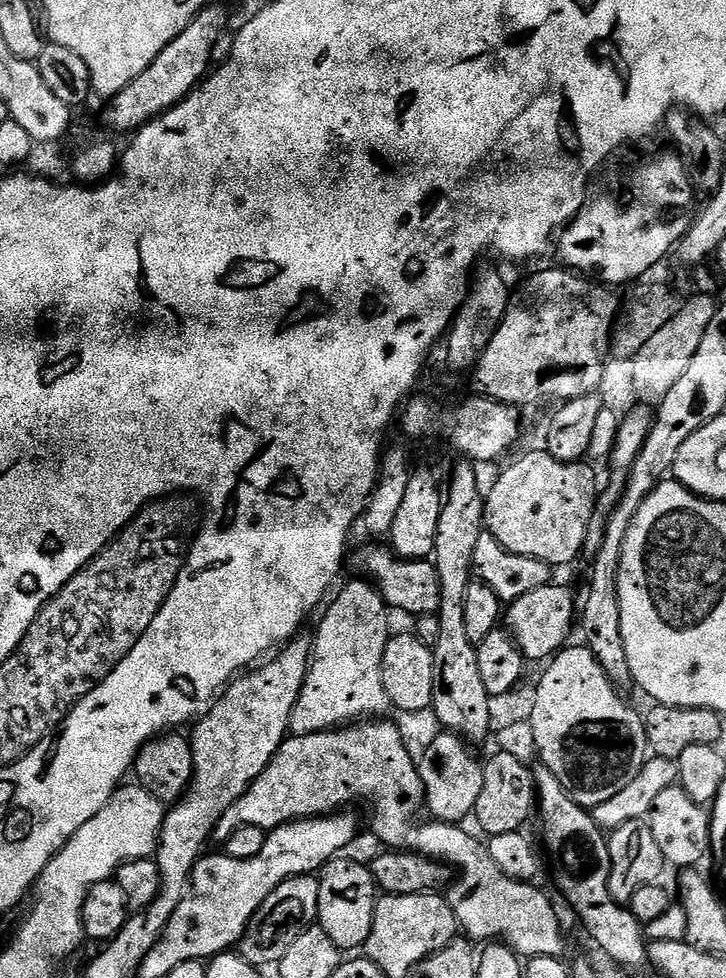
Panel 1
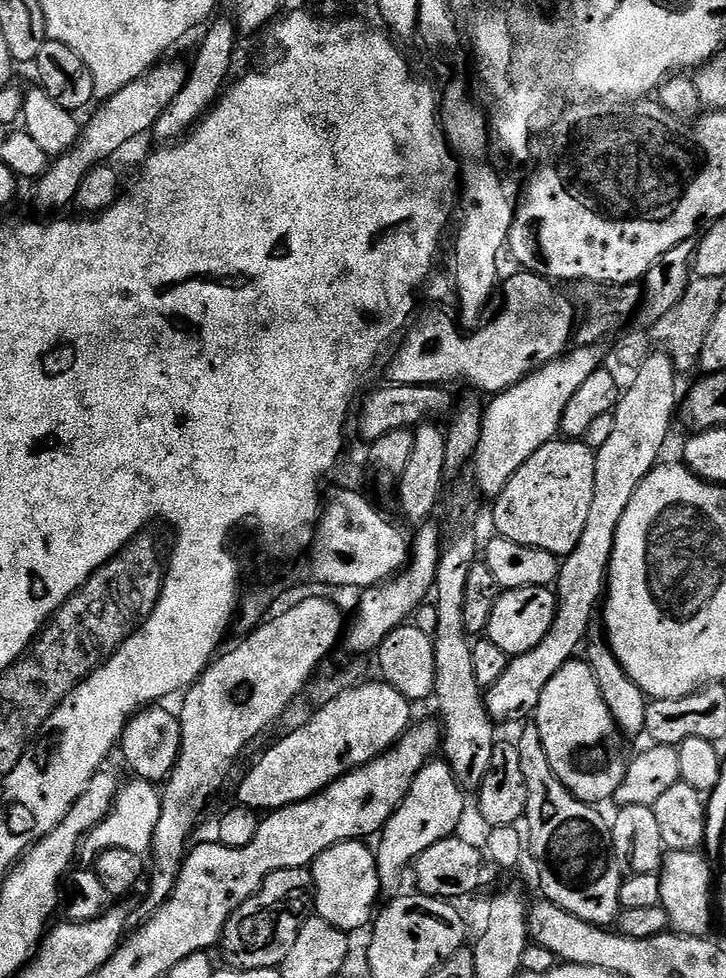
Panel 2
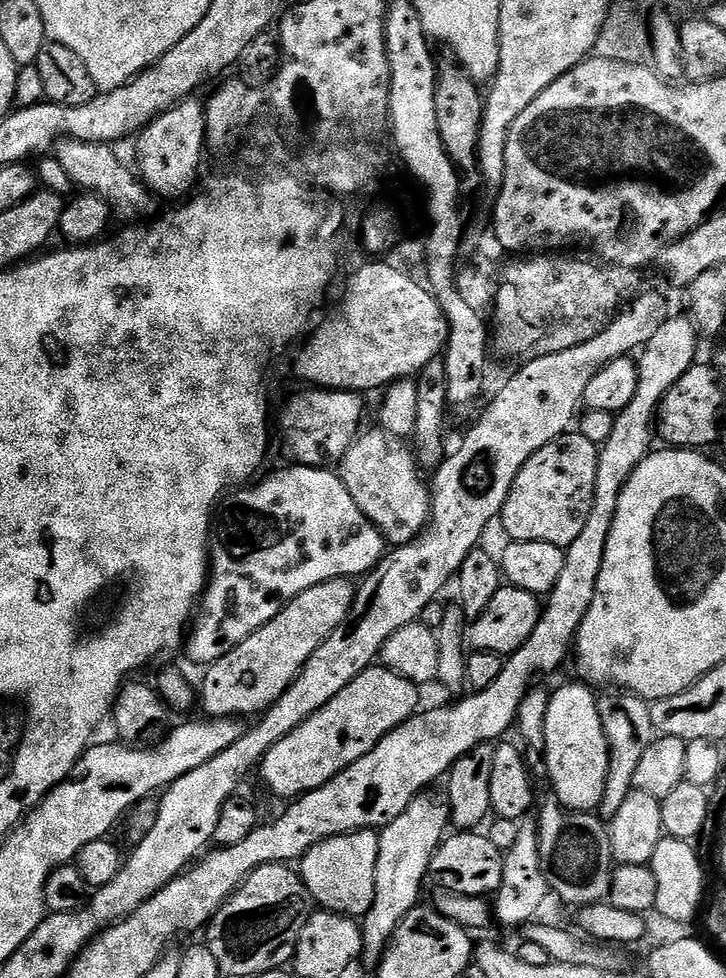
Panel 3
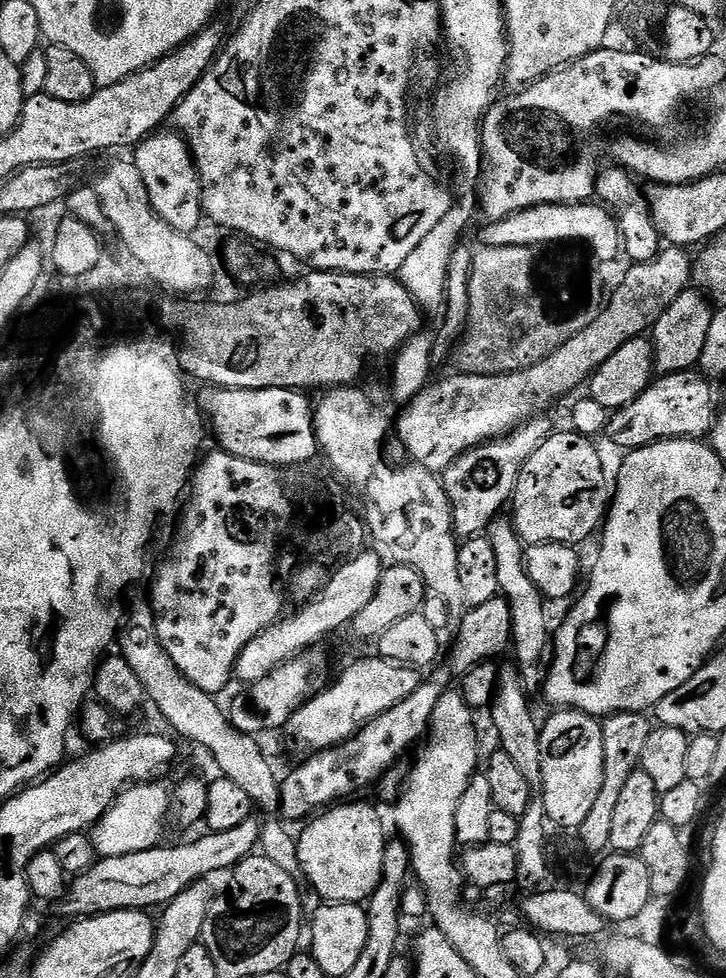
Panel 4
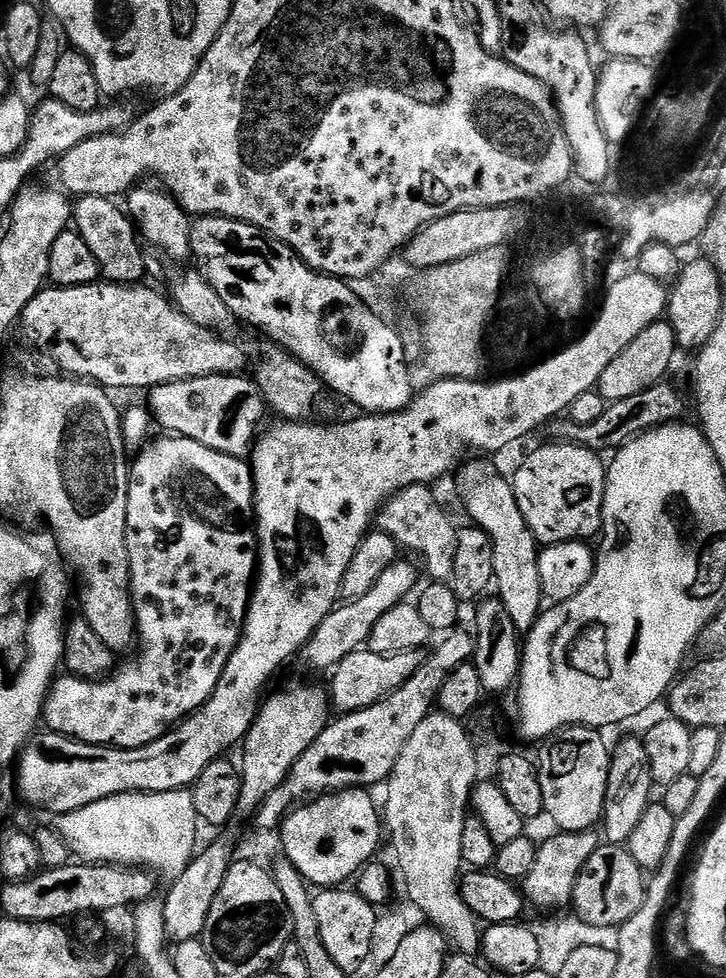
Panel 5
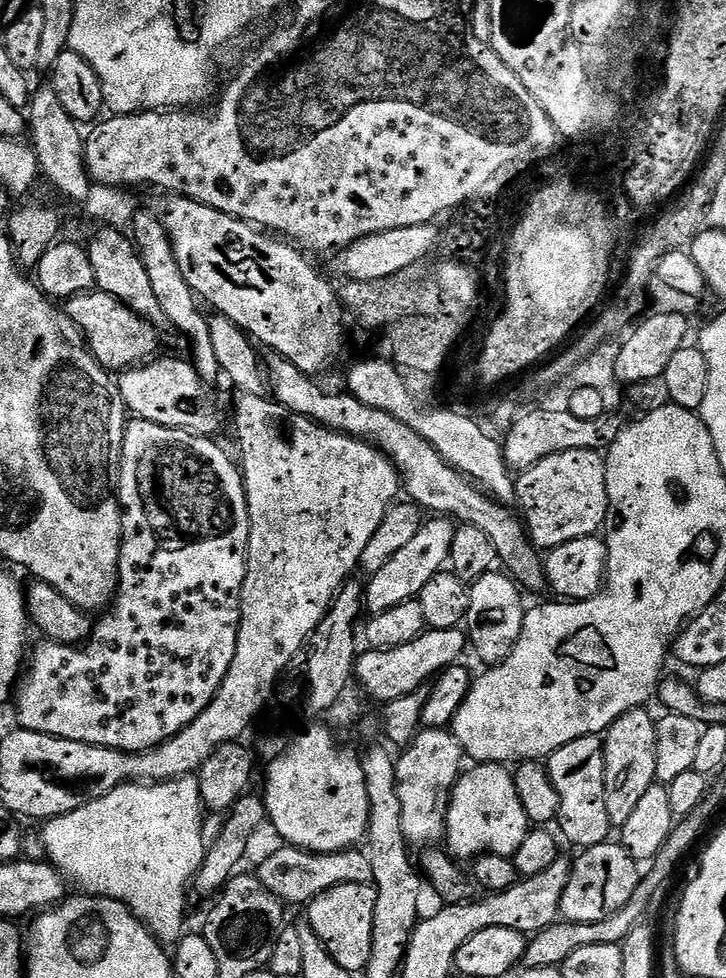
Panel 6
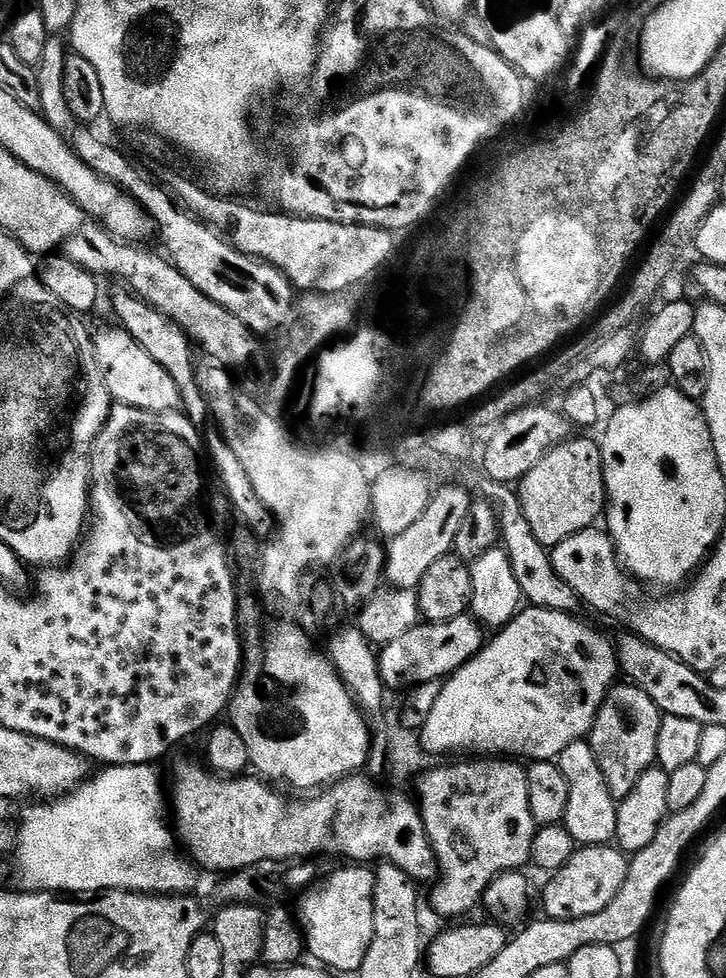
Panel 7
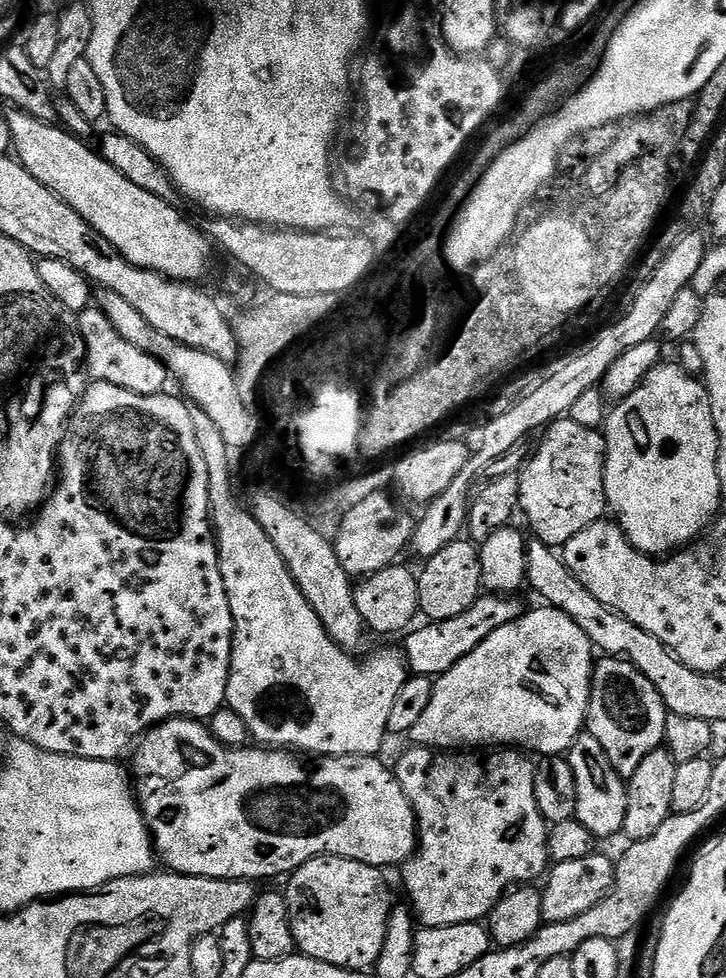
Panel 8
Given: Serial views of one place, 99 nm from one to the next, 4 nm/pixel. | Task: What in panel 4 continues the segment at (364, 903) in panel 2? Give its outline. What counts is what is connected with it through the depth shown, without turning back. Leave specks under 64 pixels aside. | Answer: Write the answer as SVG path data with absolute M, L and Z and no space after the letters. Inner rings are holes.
M352 802L337 803L303 825L304 833L296 841L297 856L303 879L312 883L321 901L363 905L372 899L384 873L386 837L384 824L370 805L348 803Z

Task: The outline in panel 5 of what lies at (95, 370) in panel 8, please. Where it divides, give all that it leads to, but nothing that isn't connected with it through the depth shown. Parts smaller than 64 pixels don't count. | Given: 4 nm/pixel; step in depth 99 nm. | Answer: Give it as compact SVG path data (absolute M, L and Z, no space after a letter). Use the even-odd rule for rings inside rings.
M244 374L199 376L160 384L147 393L151 419L155 423L157 420L165 433L202 442L202 446L210 446L222 454L247 457L261 431L266 401L255 379L246 377Z

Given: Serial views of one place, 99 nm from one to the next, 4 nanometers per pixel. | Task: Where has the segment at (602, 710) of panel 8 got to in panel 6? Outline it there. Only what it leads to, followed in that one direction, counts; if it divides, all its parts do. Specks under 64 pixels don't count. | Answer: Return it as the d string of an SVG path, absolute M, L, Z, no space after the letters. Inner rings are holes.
M635 708L632 712L622 714L622 718L615 720L608 728L607 732L602 736L604 742L604 797L606 798L606 814L610 814L610 822L613 829L619 830L622 825L630 819L631 812L638 806L638 802L646 794L646 790L650 790L650 786L656 783L656 771L654 770L654 746L656 745L656 720L654 716L648 713L644 708Z

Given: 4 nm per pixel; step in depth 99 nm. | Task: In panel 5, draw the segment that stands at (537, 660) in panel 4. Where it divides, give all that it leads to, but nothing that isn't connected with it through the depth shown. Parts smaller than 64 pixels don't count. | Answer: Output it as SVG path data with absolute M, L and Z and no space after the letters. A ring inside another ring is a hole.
M472 459L461 463L455 473L456 492L465 510L472 515L471 523L490 538L494 550L495 591L500 591L497 592L498 598L509 611L516 631L527 634L546 604L542 582L538 578L538 545L530 526L526 526L526 518L522 518L522 510L518 510L518 498L512 489L511 479L507 475L504 477L488 461L491 459Z

